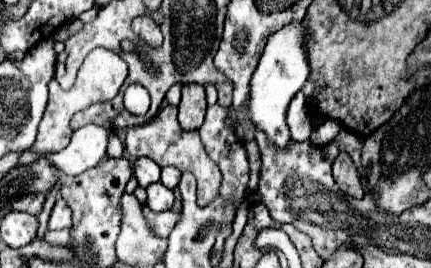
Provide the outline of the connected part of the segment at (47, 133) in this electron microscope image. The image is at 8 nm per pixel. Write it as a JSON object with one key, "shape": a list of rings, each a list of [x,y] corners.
{"shape":[[[96,48],[86,56],[86,60],[84,60],[84,64],[82,64],[82,68],[78,72],[76,84],[70,90],[62,90],[60,84],[56,80],[52,80],[48,84],[48,88],[50,88],[48,106],[46,106],[44,118],[42,118],[42,122],[38,126],[36,142],[32,144],[30,150],[36,152],[36,154],[52,154],[52,152],[58,152],[58,150],[66,148],[68,142],[70,142],[70,136],[72,136],[70,118],[78,110],[84,110],[86,106],[90,106],[94,102],[112,100],[120,92],[120,88],[122,88],[122,84],[126,80],[126,74],[128,74],[128,66],[118,54],[114,54],[114,52],[106,50],[106,48]]]}

